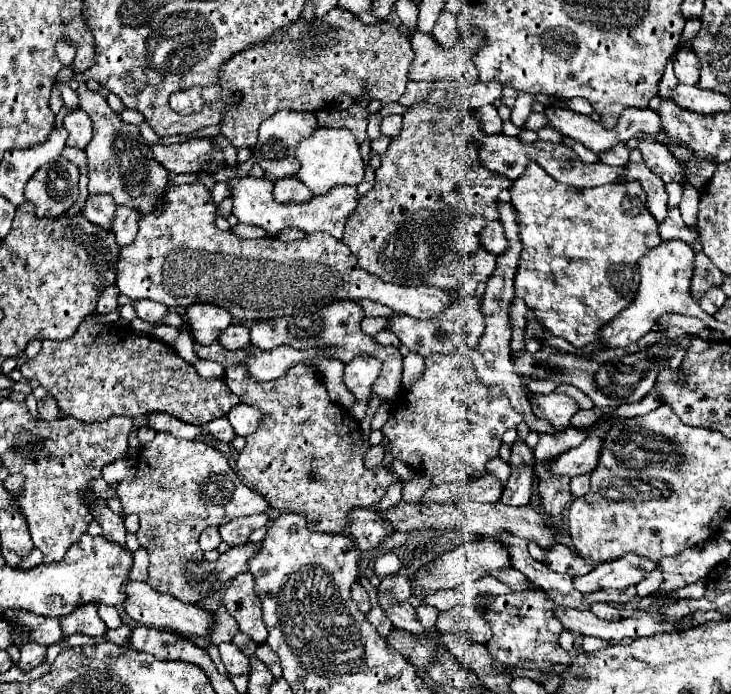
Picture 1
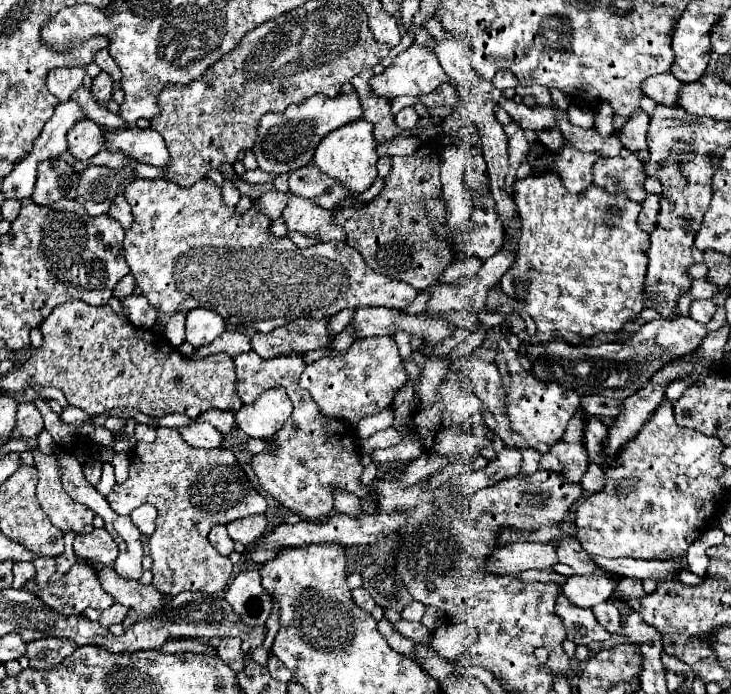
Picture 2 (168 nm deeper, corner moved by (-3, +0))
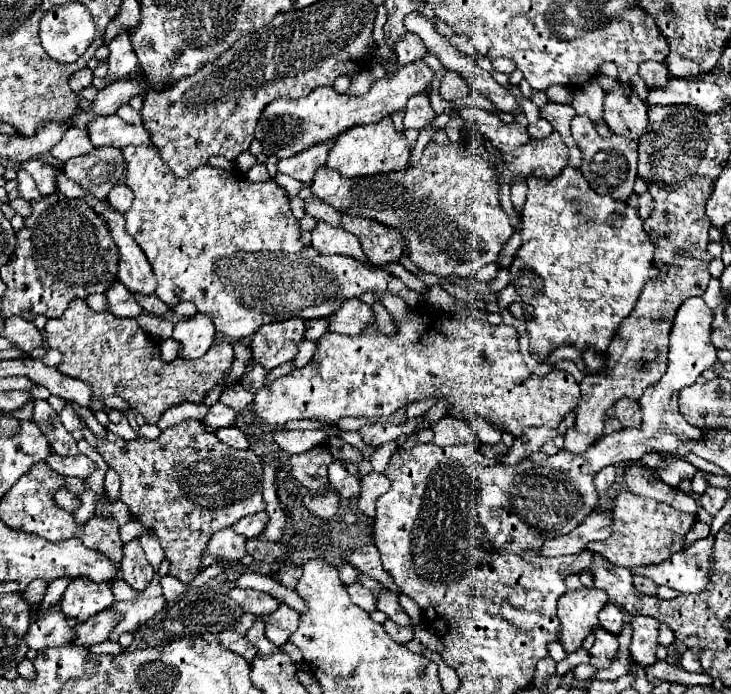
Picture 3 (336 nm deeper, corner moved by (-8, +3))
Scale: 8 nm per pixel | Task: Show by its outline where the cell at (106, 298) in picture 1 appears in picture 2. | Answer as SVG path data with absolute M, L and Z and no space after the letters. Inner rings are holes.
M127 275L127 277L123 277L123 279L115 285L115 289L113 289L113 297L117 297L117 299L129 297L129 295L133 293L133 289L135 289L135 279Z

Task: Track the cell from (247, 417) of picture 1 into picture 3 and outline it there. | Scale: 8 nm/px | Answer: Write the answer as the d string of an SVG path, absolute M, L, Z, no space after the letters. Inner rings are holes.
M408 306L404 320L396 320L394 324L398 328L396 334L380 332L376 322L368 324L358 336L340 336L326 332L316 340L316 354L304 368L292 370L286 376L276 378L270 386L264 386L256 392L256 416L266 424L276 426L290 420L318 420L332 424L346 416L390 416L412 402L436 396L438 400L448 400L446 414L462 420L480 416L488 424L500 430L508 430L518 438L522 430L530 426L556 428L564 420L564 416L572 412L580 402L580 388L572 374L554 368L550 374L540 378L528 370L518 350L518 332L514 326L490 324L488 318L474 314L458 320L446 312L438 312L432 308L426 310L426 306Z

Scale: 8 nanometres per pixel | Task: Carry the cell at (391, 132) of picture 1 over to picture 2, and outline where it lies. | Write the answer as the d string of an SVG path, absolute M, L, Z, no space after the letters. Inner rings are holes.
M403 107L403 109L397 113L395 123L397 123L401 129L411 129L411 127L415 127L417 119L419 119L419 117L417 117L417 113L415 113L413 107Z

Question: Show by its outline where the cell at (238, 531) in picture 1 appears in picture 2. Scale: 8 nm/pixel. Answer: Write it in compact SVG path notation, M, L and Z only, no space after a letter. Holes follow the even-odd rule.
M251 515L251 517L231 521L227 525L227 531L233 541L241 545L251 545L265 533L265 527L267 527L267 515Z

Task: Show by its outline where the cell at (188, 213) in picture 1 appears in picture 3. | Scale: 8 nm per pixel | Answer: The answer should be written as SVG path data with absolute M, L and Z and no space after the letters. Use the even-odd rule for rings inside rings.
M128 146L122 150L126 162L126 186L134 192L134 202L126 212L126 230L140 244L158 280L158 298L168 306L190 300L200 314L212 318L216 332L242 340L252 336L262 324L290 318L326 318L344 300L362 292L400 292L406 304L422 306L422 294L406 288L400 278L348 256L322 256L300 240L300 224L294 218L286 190L274 180L250 182L236 170L222 170L202 164L186 178L178 178L168 170L166 162L154 146Z

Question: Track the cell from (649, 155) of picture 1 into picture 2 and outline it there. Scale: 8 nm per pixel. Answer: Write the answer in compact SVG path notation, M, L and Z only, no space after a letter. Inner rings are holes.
M639 111L639 113L635 113L635 117L631 117L631 121L627 121L623 131L619 131L619 139L621 139L623 147L629 149L631 153L635 153L641 161L649 159L647 129L649 129L649 115Z

